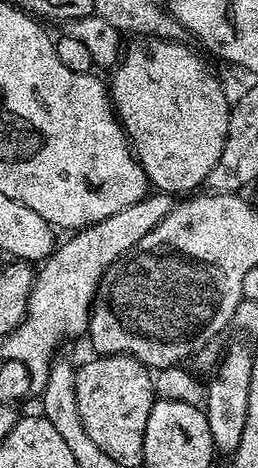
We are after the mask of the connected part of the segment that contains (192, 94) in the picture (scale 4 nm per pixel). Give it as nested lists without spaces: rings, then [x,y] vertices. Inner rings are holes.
[[[140,38],[132,43],[136,44],[123,49],[116,67],[110,72],[110,95],[116,117],[148,176],[149,185],[169,194],[191,193],[207,181],[210,170],[214,170],[214,162],[222,158],[222,146],[226,146],[228,133],[230,96],[228,100],[219,78],[204,65],[198,53],[187,48],[187,43],[155,38]]]

